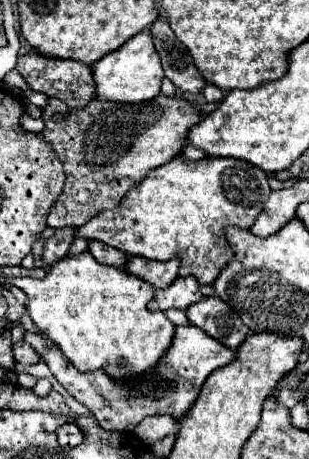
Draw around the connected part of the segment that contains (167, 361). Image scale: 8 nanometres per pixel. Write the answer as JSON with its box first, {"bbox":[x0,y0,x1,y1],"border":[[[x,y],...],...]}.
{"bbox":[25,325,235,431],"border":[[[187,325],[187,327],[175,327],[173,345],[165,357],[157,363],[157,369],[149,373],[149,377],[141,377],[139,385],[127,387],[117,385],[113,377],[107,373],[101,373],[99,369],[93,373],[81,373],[73,369],[71,361],[57,349],[57,345],[51,345],[41,333],[25,333],[25,343],[29,343],[35,351],[45,351],[45,363],[49,365],[53,377],[67,389],[69,395],[73,395],[79,403],[83,403],[89,411],[93,411],[99,425],[107,431],[133,431],[139,421],[147,415],[171,415],[173,419],[181,421],[185,413],[191,409],[193,401],[199,397],[201,385],[221,365],[227,365],[235,359],[235,351],[221,345],[217,339],[209,337],[205,331]]]}

